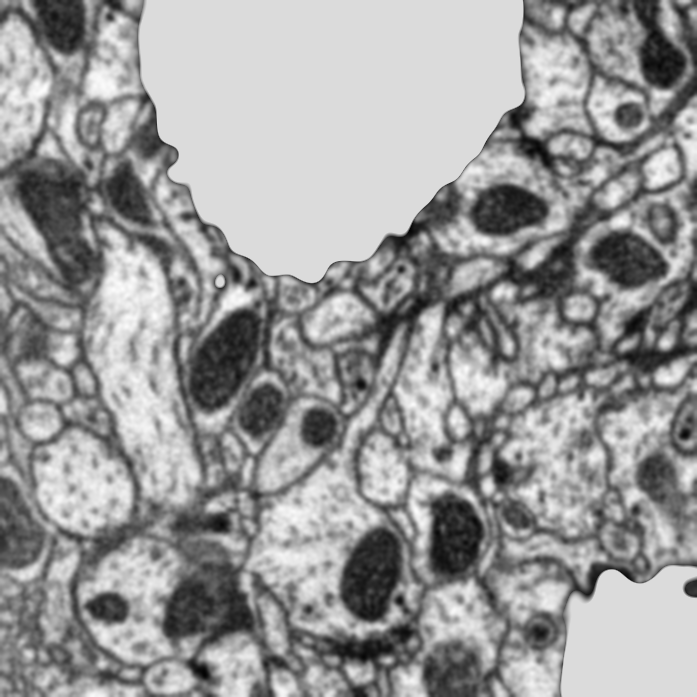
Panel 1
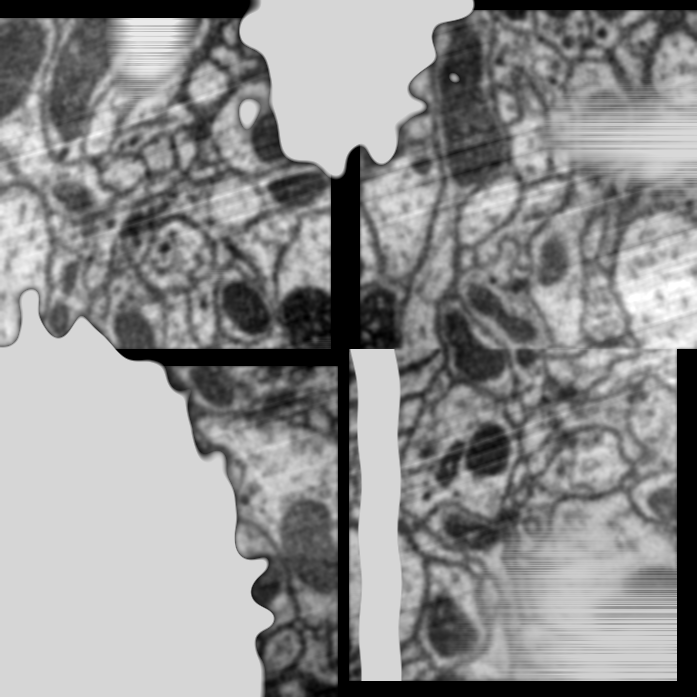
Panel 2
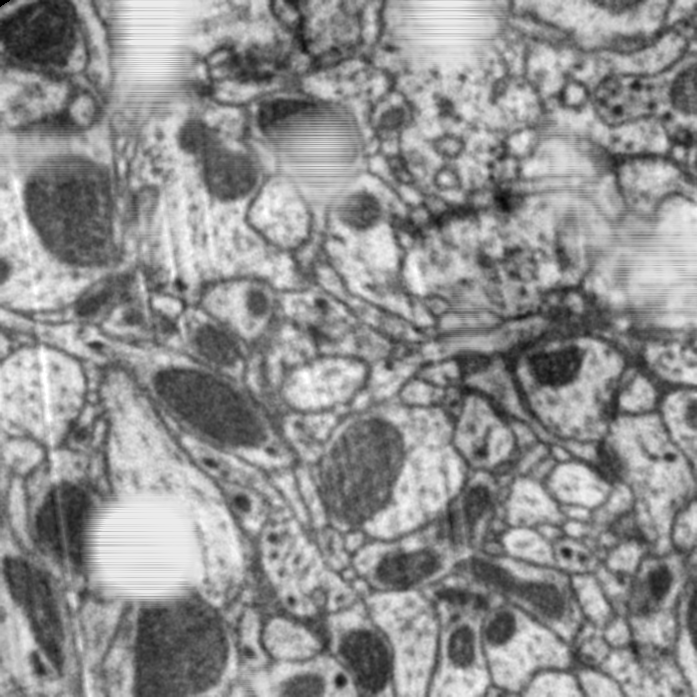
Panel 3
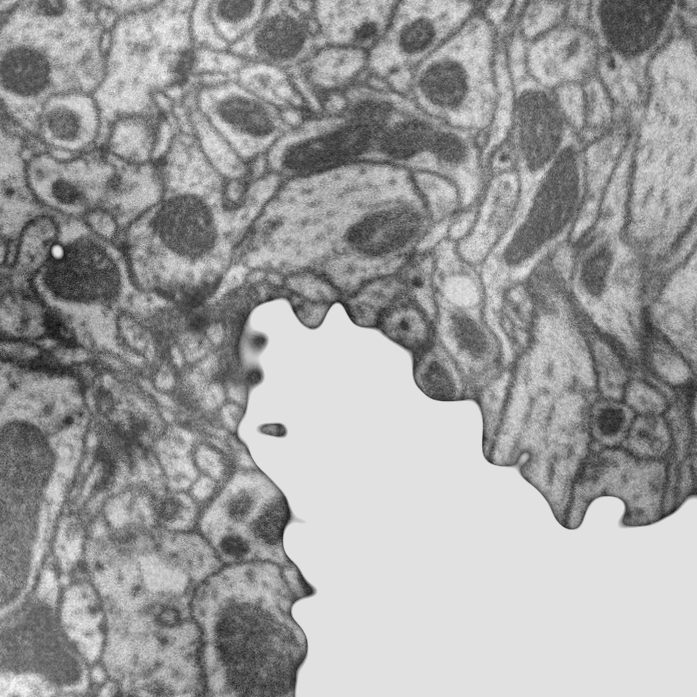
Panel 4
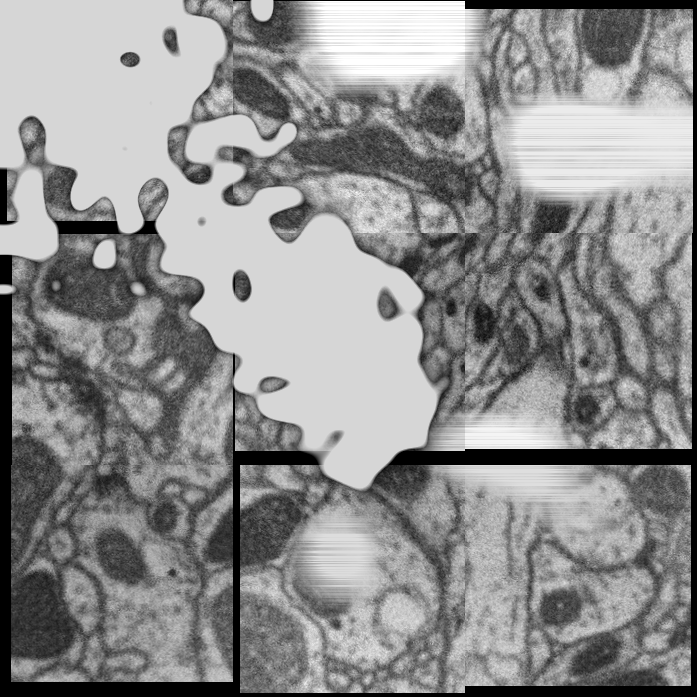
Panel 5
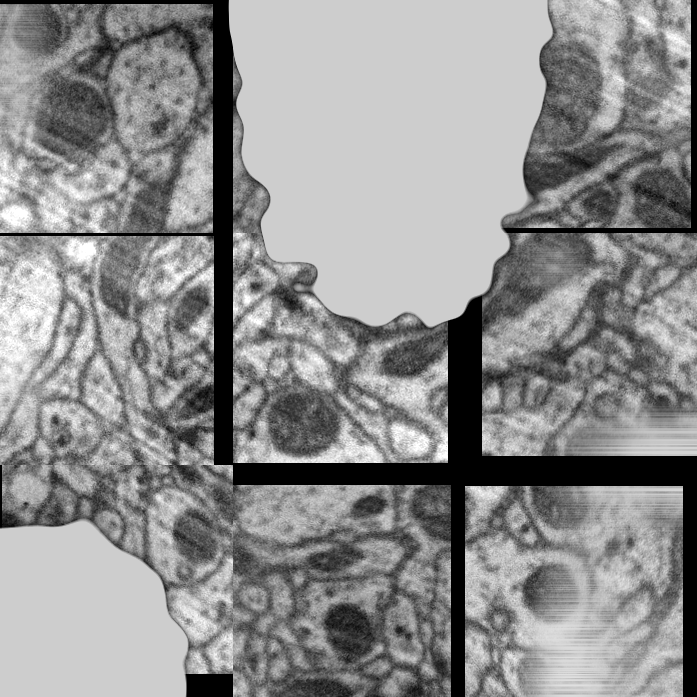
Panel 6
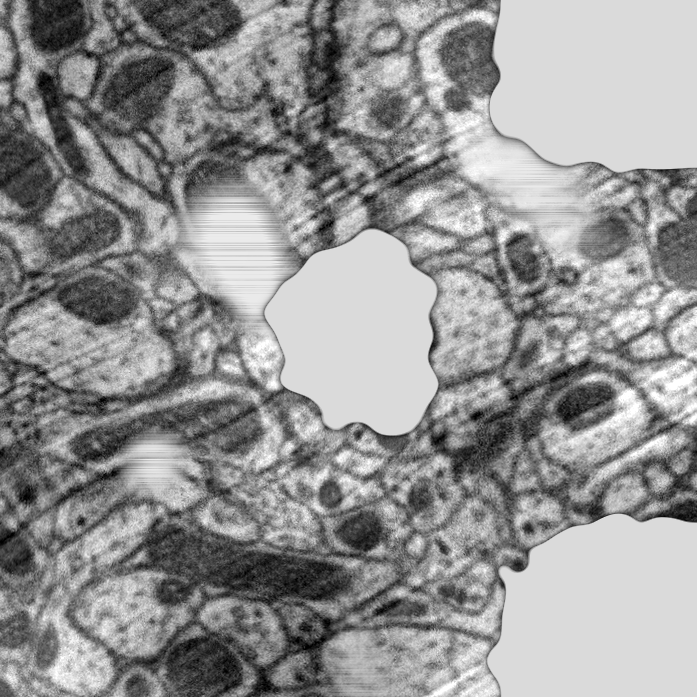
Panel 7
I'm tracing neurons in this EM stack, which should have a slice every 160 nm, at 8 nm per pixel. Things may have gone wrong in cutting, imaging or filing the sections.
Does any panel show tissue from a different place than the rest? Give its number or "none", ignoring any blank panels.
none

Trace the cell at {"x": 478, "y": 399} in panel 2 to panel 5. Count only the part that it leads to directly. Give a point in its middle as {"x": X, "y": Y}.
{"x": 264, "y": 105}

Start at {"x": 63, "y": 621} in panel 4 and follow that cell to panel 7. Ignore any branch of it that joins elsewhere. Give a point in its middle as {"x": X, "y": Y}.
{"x": 77, "y": 74}

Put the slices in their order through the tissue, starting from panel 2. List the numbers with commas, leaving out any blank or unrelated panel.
2, 7, 6, 5, 4, 1, 3

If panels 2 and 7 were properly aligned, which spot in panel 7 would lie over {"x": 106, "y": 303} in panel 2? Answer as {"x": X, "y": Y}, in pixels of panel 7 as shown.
{"x": 387, "y": 559}

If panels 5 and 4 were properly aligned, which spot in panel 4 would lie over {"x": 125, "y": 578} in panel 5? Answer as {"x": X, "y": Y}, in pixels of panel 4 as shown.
{"x": 124, "y": 588}

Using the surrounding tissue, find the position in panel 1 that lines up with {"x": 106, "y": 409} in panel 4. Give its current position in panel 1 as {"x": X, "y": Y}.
{"x": 581, "y": 425}

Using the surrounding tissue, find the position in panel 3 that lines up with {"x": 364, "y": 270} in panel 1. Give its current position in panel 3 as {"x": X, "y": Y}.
{"x": 399, "y": 382}

